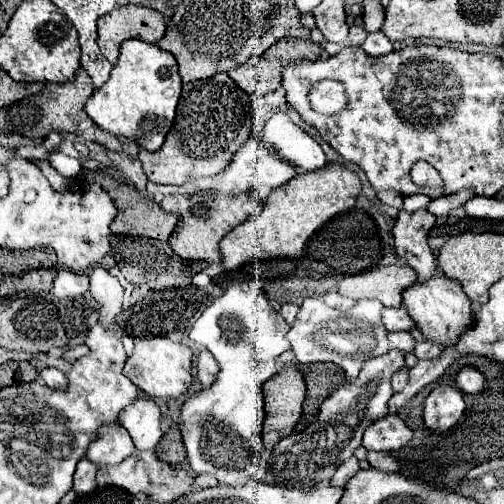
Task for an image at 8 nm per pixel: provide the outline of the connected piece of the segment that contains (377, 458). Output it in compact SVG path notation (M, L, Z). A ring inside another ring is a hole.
M368 452L368 462L378 470L398 470L398 460L388 452Z

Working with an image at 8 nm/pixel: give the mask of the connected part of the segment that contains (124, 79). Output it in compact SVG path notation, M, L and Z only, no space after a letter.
M132 38L122 44L120 58L112 68L110 78L90 96L84 110L102 130L116 136L126 136L138 142L140 148L160 150L172 126L180 92L182 80L174 56L160 50L156 44Z

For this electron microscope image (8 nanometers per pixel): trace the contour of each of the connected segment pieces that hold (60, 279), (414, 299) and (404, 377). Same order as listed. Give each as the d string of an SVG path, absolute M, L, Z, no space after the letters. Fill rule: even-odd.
M60 270L52 294L58 298L78 298L88 292L88 274L74 274L70 270Z
M442 272L434 274L424 284L416 282L412 286L408 286L402 292L402 300L404 300L404 306L406 306L408 314L412 316L412 320L418 324L418 328L424 332L424 336L430 342L442 342L446 346L454 346L458 342L460 334L472 324L470 300L464 294L460 282L444 276Z
M408 364L404 368L400 368L398 372L394 372L391 378L394 393L401 392L405 388L408 383L408 372L410 372L410 366Z

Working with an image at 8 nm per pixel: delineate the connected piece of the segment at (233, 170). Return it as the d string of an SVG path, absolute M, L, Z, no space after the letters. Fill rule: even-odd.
M250 136L248 142L244 144L244 148L234 154L234 160L226 168L226 172L222 172L218 178L192 180L192 182L186 182L184 186L176 186L174 192L192 192L194 186L200 186L200 188L218 188L218 192L224 192L224 194L242 194L242 192L258 190L262 186L276 188L276 186L284 184L286 180L290 180L292 176L296 176L296 172L294 172L294 168L290 168L290 164L286 164L284 160L278 160L278 156L272 156L270 146L262 144L260 138Z

